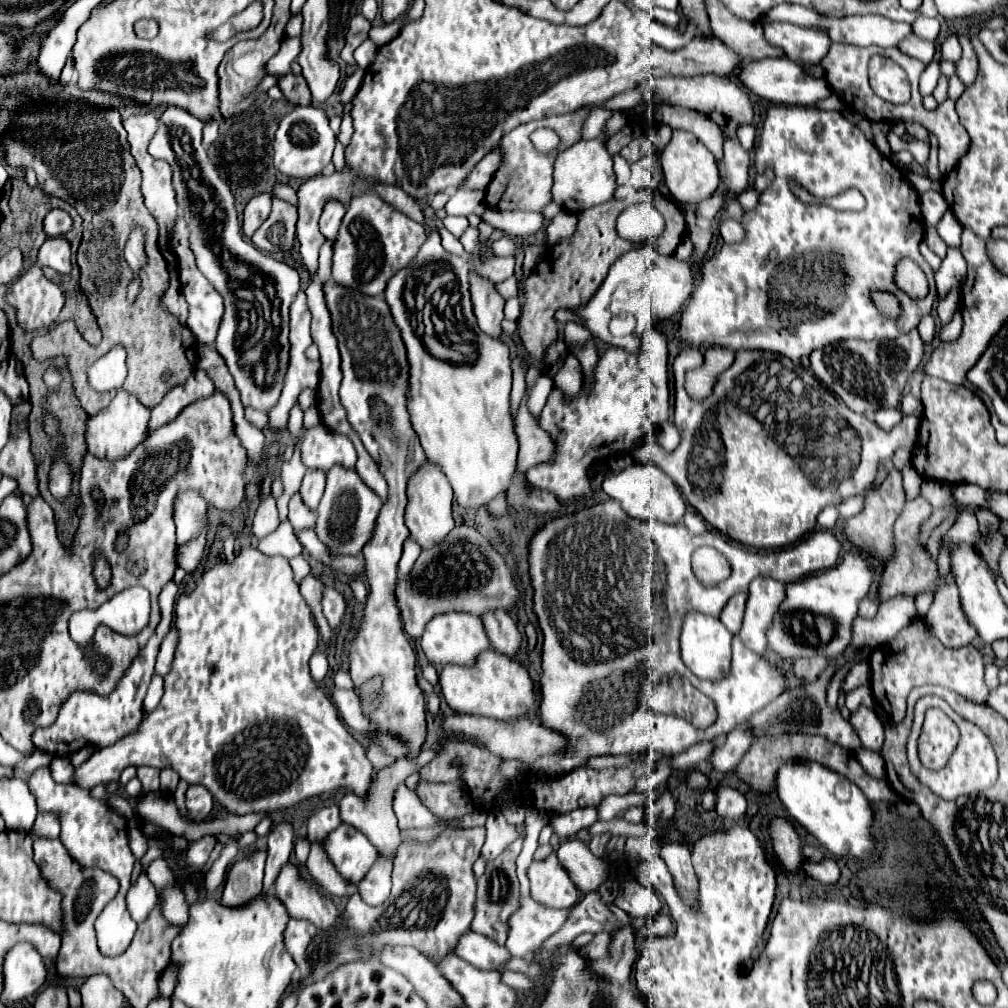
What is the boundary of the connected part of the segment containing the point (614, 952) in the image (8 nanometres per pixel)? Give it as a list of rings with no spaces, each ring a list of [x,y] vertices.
[[[621,928],[621,932],[615,932],[611,936],[611,944],[609,944],[609,958],[607,960],[597,960],[591,962],[591,968],[605,976],[607,980],[613,982],[627,982],[629,974],[631,974],[631,966],[637,958],[635,948],[633,948],[635,936],[633,936],[633,928]]]

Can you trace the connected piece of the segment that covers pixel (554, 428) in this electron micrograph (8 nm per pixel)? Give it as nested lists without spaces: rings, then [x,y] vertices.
[[[649,328],[641,338],[641,350],[637,354],[625,348],[607,348],[593,370],[593,384],[581,388],[571,402],[565,402],[563,392],[553,386],[539,424],[557,444],[557,454],[553,462],[535,466],[529,482],[533,482],[535,488],[555,492],[561,500],[593,498],[589,468],[599,460],[629,452],[637,438],[653,432],[667,422],[667,418],[667,344],[657,328]]]

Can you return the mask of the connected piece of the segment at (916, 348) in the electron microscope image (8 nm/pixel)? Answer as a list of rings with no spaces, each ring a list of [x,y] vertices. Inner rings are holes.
[[[917,330],[895,340],[839,340],[817,348],[811,354],[811,368],[815,376],[839,396],[853,412],[869,414],[879,408],[897,408],[907,378],[915,372],[923,358],[923,340]]]

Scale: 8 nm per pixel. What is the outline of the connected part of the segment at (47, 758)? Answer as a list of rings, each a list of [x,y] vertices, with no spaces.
[[[36,750],[28,759],[22,770],[23,779],[27,780],[28,777],[38,768],[48,766],[54,756],[43,752],[42,750]]]

